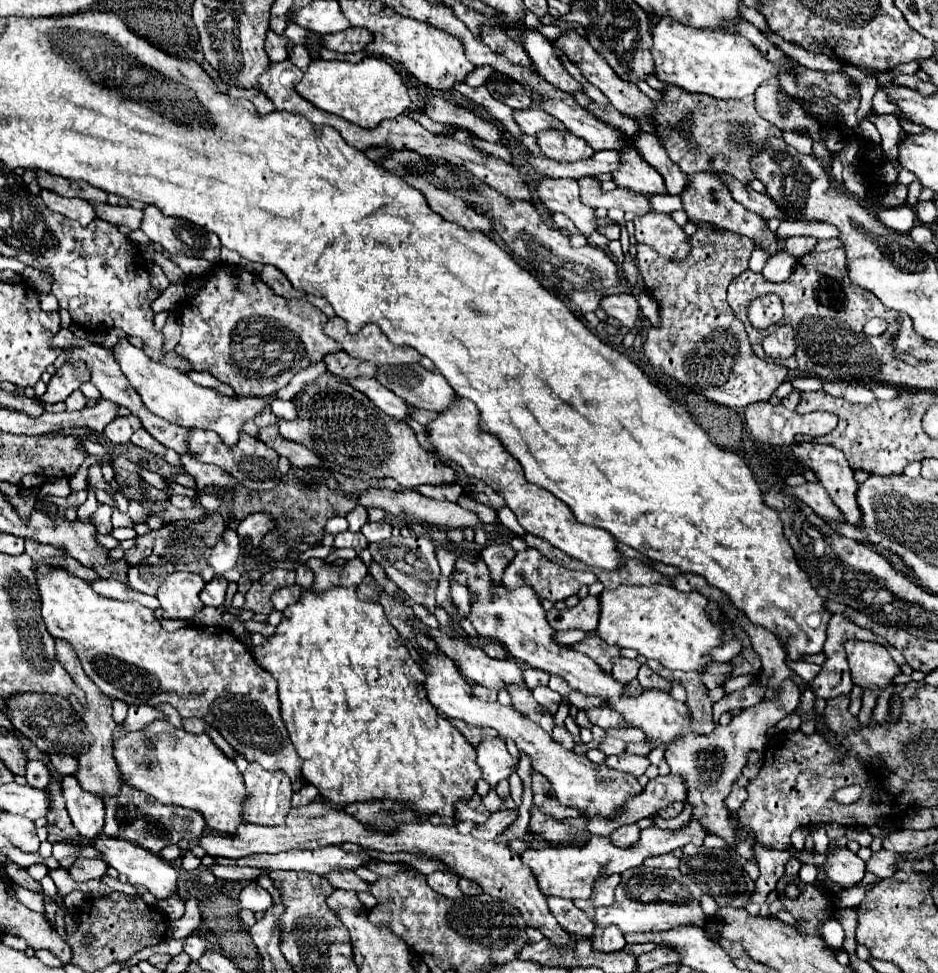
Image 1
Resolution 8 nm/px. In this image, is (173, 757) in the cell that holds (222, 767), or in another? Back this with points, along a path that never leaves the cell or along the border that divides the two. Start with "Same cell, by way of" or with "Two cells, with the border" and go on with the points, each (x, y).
Same cell, by way of (197, 762)

